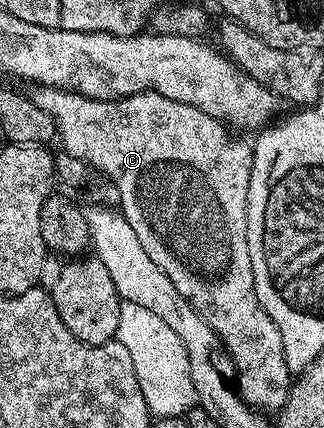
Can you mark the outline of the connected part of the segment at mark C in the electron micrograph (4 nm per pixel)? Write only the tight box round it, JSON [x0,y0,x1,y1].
[28,86,292,412]

